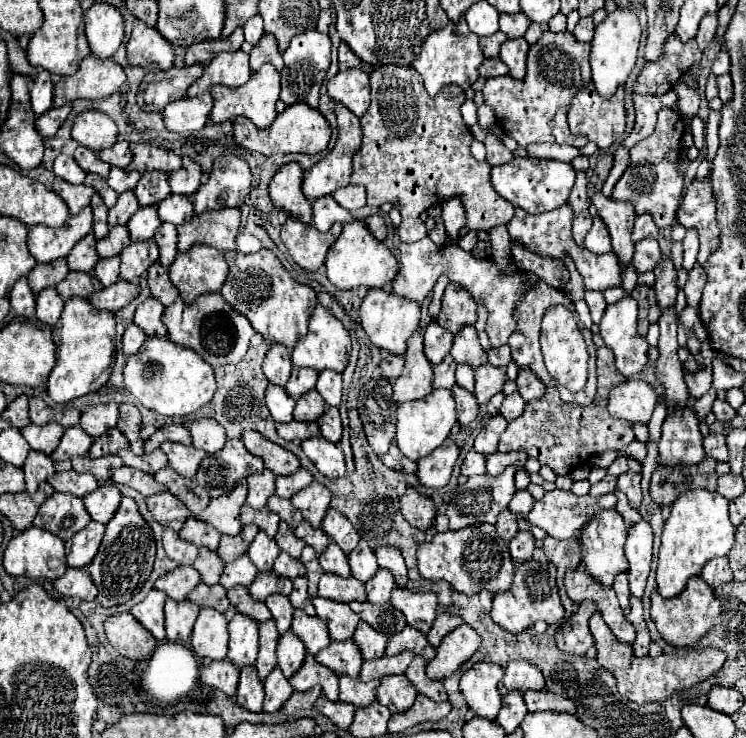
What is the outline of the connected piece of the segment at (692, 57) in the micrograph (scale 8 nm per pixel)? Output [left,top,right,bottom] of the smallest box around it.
[632,34,702,94]

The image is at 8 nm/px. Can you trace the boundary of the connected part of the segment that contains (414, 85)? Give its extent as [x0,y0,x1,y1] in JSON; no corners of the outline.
[352,64,514,242]

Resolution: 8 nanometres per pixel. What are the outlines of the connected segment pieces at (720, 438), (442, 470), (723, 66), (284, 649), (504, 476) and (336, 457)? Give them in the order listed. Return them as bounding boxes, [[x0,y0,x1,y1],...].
[[704,434,728,462],[416,438,460,488],[714,50,730,76],[276,630,306,678],[446,466,516,530],[302,436,344,478]]

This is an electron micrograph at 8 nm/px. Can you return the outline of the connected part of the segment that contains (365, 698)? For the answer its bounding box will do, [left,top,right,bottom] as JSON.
[340,676,380,706]

